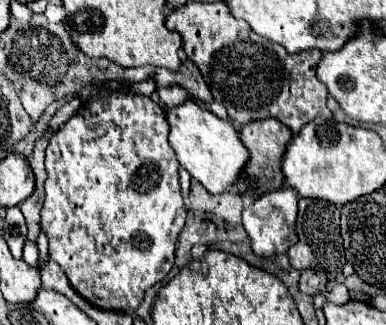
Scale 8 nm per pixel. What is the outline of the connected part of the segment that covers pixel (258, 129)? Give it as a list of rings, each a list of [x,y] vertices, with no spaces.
[[[273,118],[245,124],[241,128],[241,140],[247,146],[251,158],[249,158],[249,162],[247,162],[241,178],[235,182],[235,186],[231,190],[237,192],[237,194],[241,194],[241,196],[259,198],[259,196],[263,196],[267,192],[273,192],[277,188],[283,188],[281,156],[285,154],[285,144],[289,144],[291,138],[293,138],[293,134],[289,132],[289,128],[285,128],[279,120],[273,120]]]

